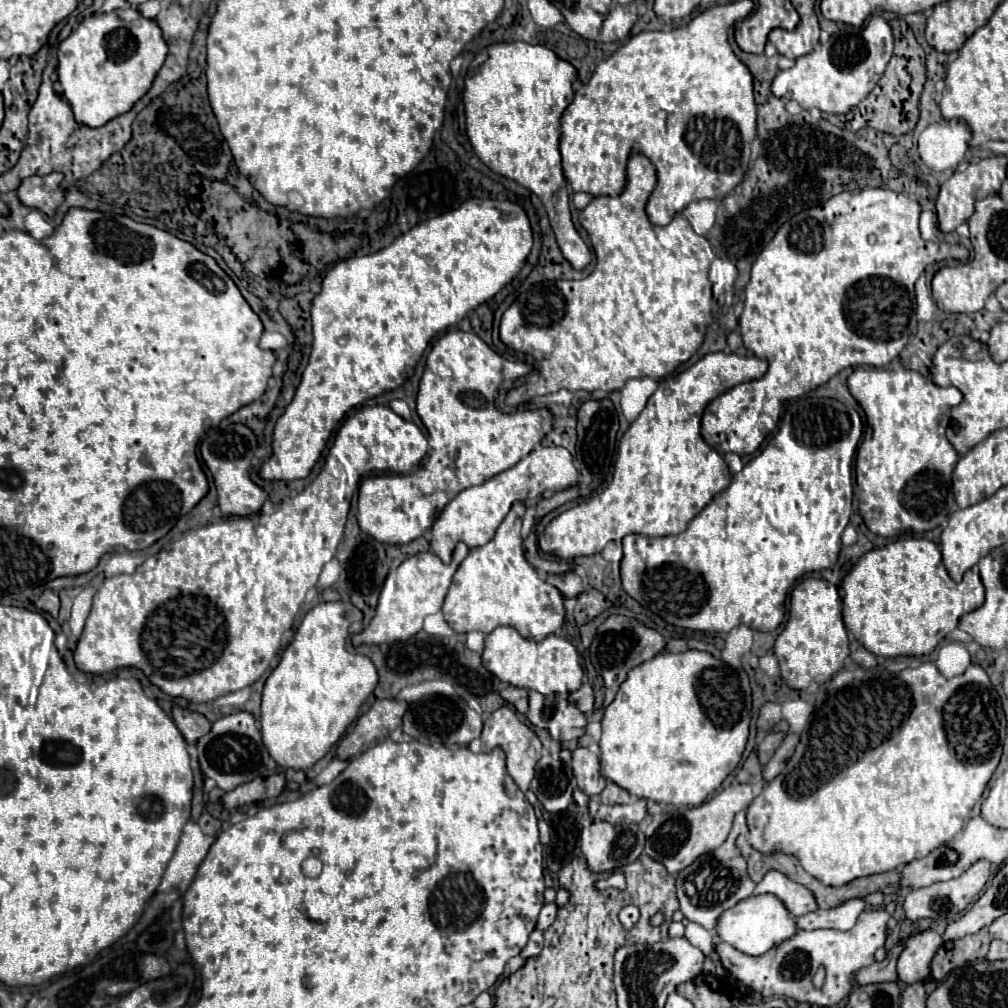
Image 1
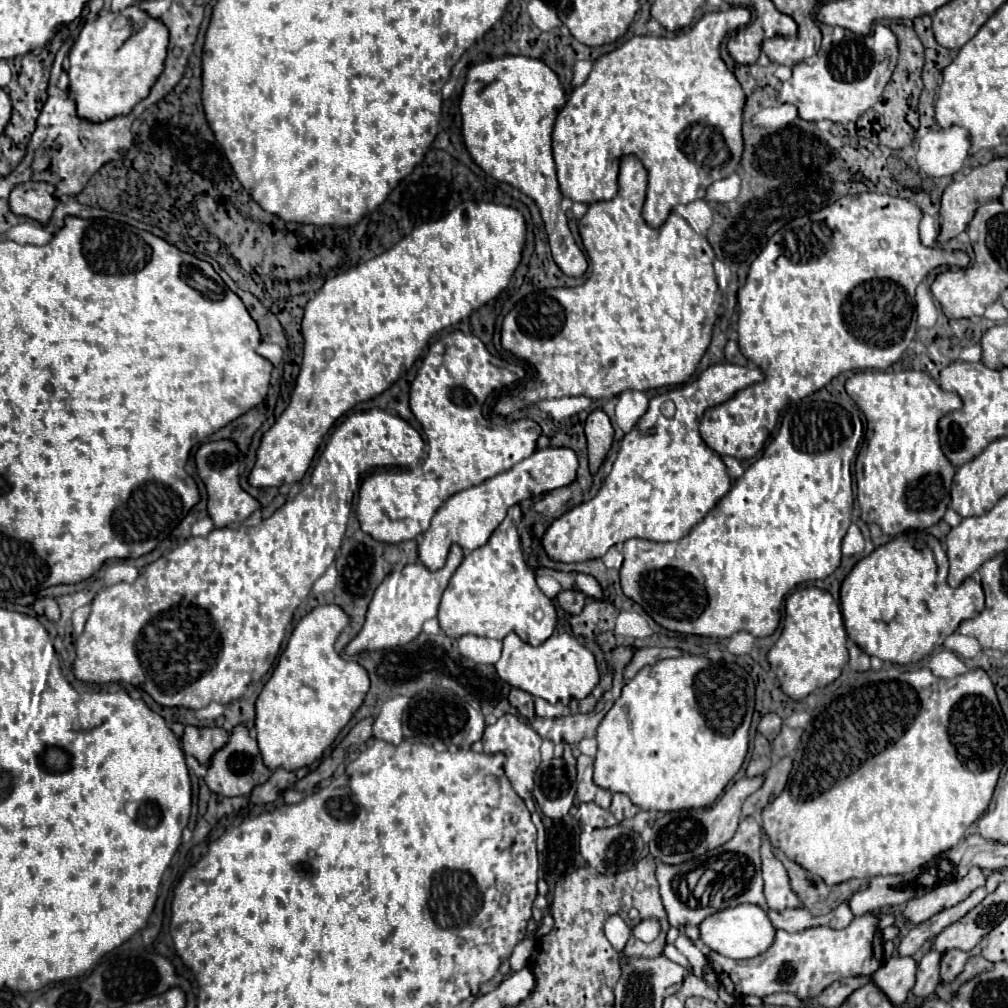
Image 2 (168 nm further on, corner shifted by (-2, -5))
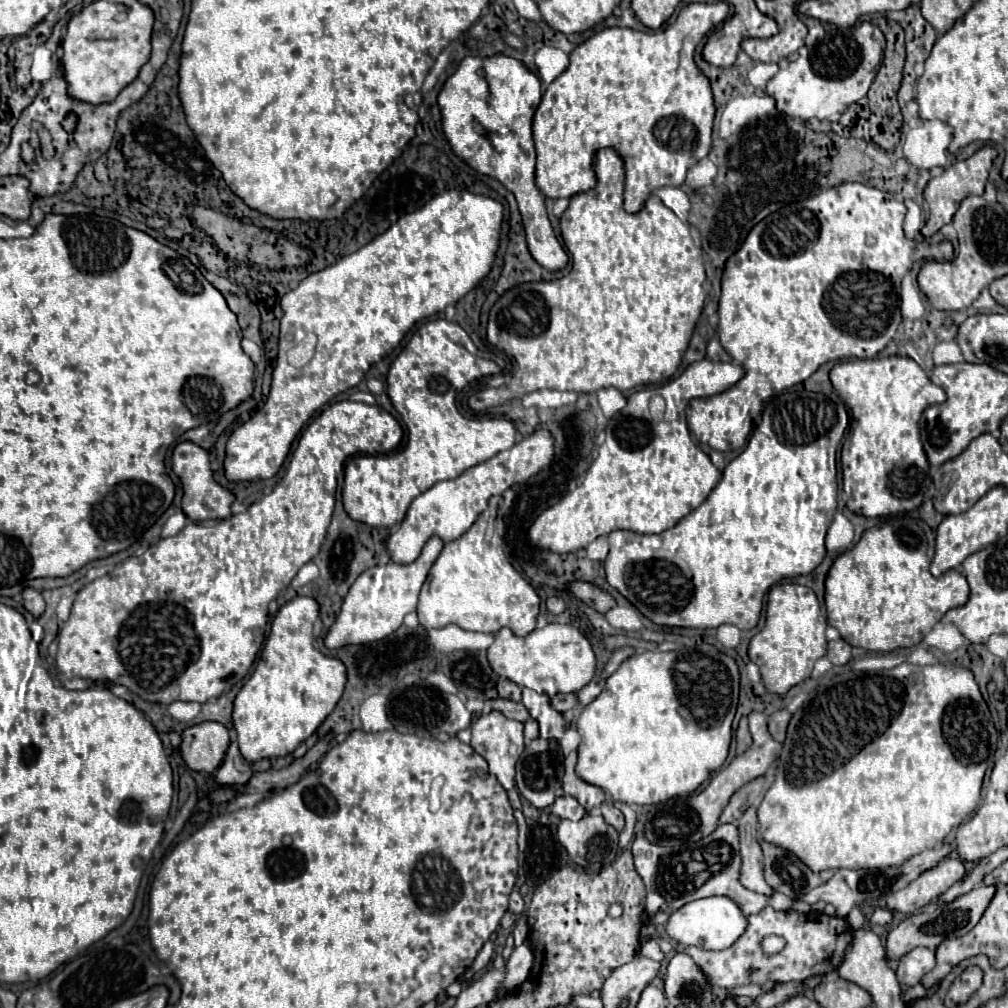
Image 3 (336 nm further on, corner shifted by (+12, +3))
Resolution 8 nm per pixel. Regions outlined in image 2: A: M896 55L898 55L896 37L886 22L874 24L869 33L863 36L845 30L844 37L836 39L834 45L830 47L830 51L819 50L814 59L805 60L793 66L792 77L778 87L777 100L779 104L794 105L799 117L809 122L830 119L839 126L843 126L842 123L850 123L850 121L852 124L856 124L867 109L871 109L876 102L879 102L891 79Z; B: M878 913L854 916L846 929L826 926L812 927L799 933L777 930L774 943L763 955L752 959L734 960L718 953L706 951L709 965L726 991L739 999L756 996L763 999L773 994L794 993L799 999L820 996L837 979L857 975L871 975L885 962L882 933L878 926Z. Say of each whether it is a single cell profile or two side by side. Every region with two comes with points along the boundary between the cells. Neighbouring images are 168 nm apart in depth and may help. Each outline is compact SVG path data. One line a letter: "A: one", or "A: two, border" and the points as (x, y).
A: one
B: one

